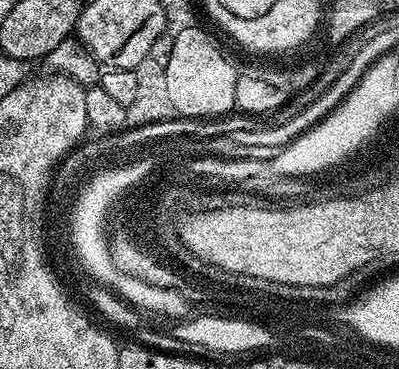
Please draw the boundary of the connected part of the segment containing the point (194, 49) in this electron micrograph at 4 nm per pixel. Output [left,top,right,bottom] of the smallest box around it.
[164,27,238,117]

